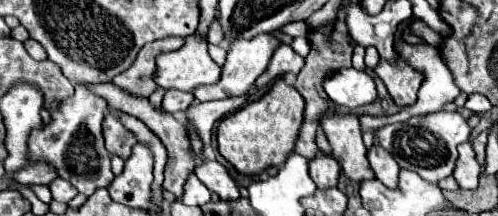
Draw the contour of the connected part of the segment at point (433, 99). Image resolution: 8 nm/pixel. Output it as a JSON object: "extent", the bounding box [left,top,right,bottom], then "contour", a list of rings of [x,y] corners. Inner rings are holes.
{"extent":[359,16,461,132],"contour":[[[412,16],[410,19],[401,22],[397,27],[394,39],[395,48],[403,59],[405,59],[405,61],[407,61],[407,63],[409,63],[409,65],[414,69],[423,71],[424,80],[419,89],[417,101],[414,105],[401,109],[399,113],[395,113],[394,115],[391,115],[391,117],[371,117],[371,115],[367,115],[367,117],[365,117],[365,115],[359,117],[362,132],[375,131],[377,127],[385,127],[385,125],[396,122],[405,122],[410,119],[410,117],[438,112],[445,107],[445,103],[453,103],[453,99],[459,95],[461,89],[455,87],[455,79],[453,79],[453,75],[447,71],[447,67],[445,67],[445,63],[443,63],[438,49],[431,47],[431,45],[426,42],[419,45],[411,45],[401,39],[403,26],[405,26],[409,21],[414,22],[418,20],[420,21],[420,19]],[[447,95],[449,95],[449,97],[447,97]]]}

